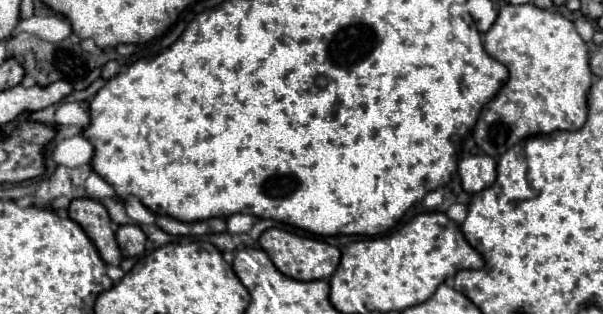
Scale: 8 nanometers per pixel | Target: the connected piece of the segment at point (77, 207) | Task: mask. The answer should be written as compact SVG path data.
M76 198L68 206L68 216L78 222L84 232L92 238L94 246L98 248L98 254L104 258L106 264L118 266L122 260L114 230L110 228L110 216L106 208L98 200L90 198Z

